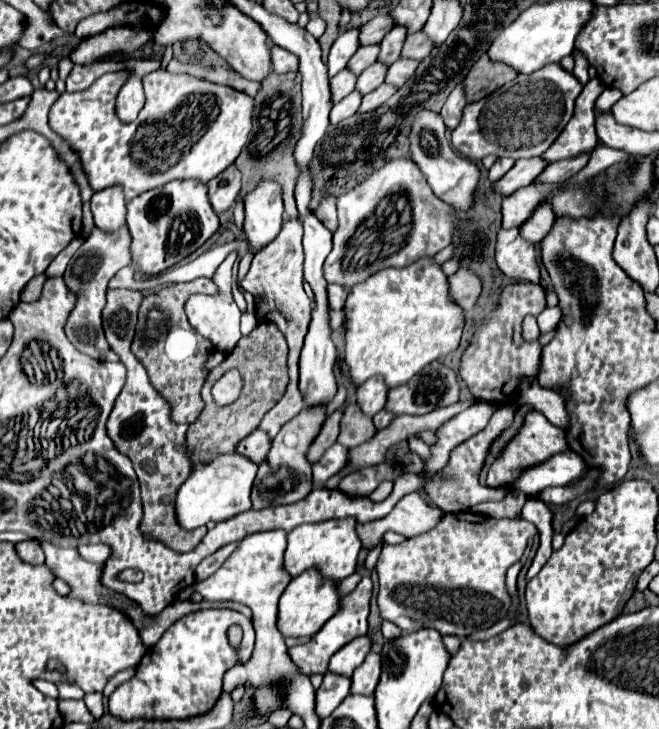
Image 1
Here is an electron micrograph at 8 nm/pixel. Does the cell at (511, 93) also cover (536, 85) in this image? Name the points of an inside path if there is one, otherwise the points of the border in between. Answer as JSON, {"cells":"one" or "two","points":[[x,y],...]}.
{"cells":"one","points":[[523,90]]}

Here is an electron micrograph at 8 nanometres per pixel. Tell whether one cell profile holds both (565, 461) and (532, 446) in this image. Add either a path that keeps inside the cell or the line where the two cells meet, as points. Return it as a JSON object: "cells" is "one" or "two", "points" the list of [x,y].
{"cells":"two","points":[[513,486],[517,475],[524,468],[538,465],[550,458],[550,456],[568,449]]}

